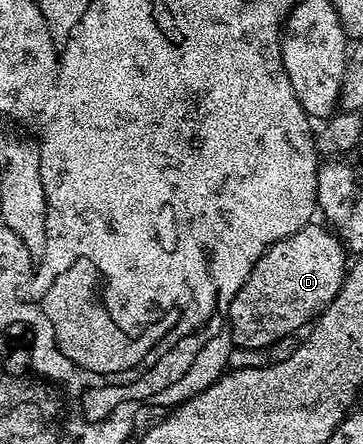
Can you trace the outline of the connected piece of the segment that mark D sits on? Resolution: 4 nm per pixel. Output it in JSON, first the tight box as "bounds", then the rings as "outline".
{"bounds":[227,224,347,350],"outline":[[[318,224],[304,226],[299,232],[279,240],[269,246],[265,252],[265,262],[253,270],[253,278],[249,278],[249,286],[241,293],[241,298],[233,302],[233,323],[227,328],[227,334],[233,337],[232,345],[239,350],[265,350],[272,342],[280,340],[284,334],[293,334],[300,326],[308,327],[328,308],[331,300],[339,292],[341,283],[347,273],[347,247],[336,233],[324,230]]]}

